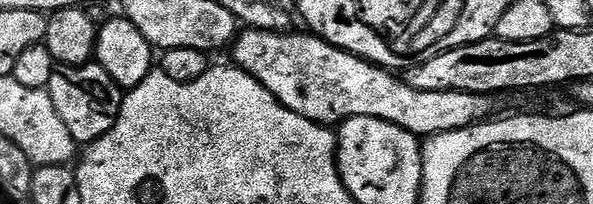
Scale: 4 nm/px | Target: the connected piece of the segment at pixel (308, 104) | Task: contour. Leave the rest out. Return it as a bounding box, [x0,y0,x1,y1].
[230,29,497,139]

